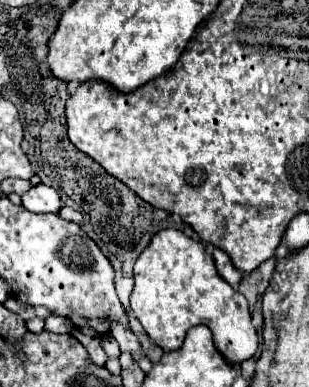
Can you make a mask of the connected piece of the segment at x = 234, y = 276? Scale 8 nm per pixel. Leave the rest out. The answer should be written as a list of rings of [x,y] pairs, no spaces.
[[[214,248],[212,256],[214,256],[214,262],[216,262],[218,274],[220,274],[220,276],[230,284],[230,286],[238,288],[238,284],[240,284],[240,280],[242,280],[242,274],[232,266],[228,254],[224,254],[220,248]]]

